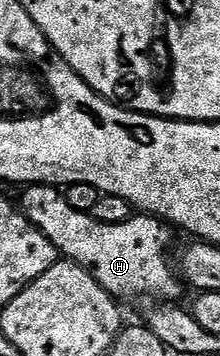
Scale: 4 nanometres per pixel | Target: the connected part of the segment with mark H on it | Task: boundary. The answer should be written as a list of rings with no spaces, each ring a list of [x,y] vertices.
[[[29,184],[24,187],[21,194],[20,209],[31,219],[55,244],[58,255],[62,259],[74,262],[76,266],[82,266],[88,274],[93,275],[93,279],[108,294],[112,294],[118,300],[124,298],[153,298],[149,300],[177,300],[181,294],[182,279],[178,271],[169,263],[169,258],[165,255],[165,249],[173,242],[174,231],[168,225],[162,223],[161,219],[153,217],[152,214],[134,213],[133,217],[123,220],[123,224],[103,224],[103,220],[95,220],[92,214],[84,214],[71,204],[67,204],[64,193],[58,187],[46,186],[44,184]]]

